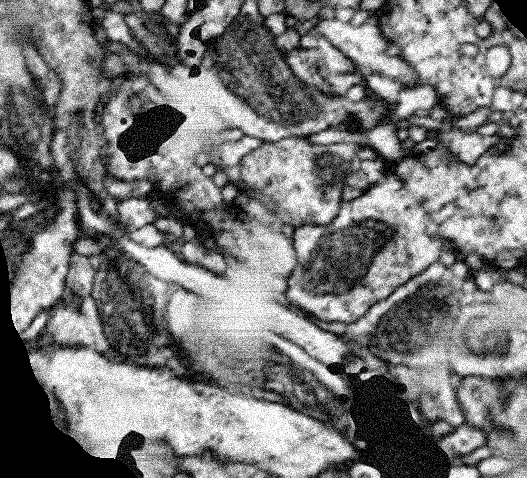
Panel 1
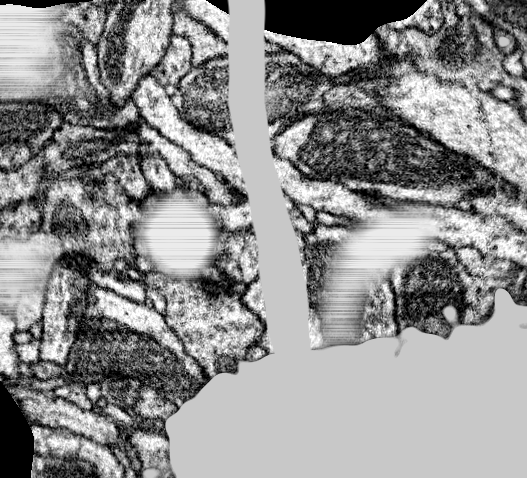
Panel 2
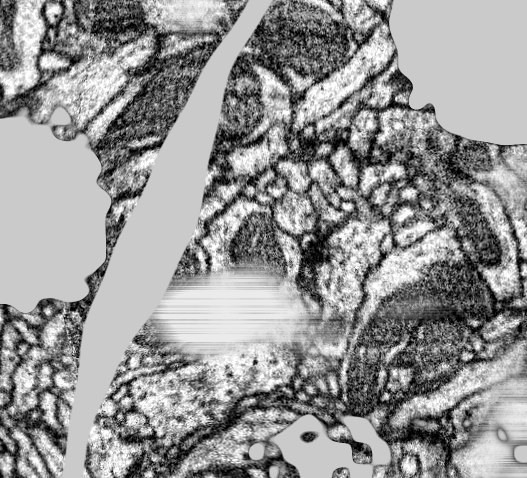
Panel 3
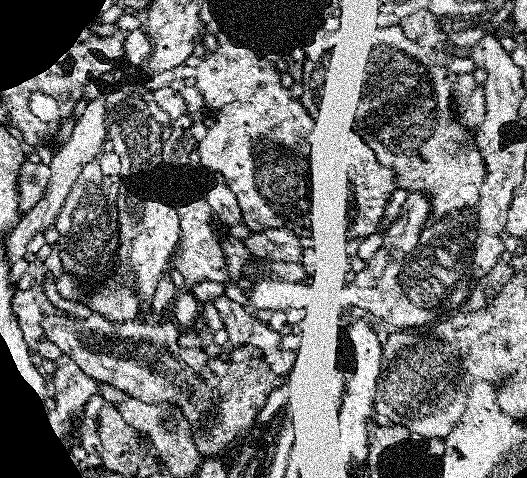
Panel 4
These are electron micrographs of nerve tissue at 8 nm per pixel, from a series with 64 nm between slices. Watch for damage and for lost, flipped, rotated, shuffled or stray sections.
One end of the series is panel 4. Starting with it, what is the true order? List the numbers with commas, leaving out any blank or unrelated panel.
4, 3, 2, 1

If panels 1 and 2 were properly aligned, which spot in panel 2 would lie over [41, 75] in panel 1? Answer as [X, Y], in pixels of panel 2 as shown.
[0, 152]

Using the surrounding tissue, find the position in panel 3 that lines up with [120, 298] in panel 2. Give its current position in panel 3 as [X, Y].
[428, 236]

